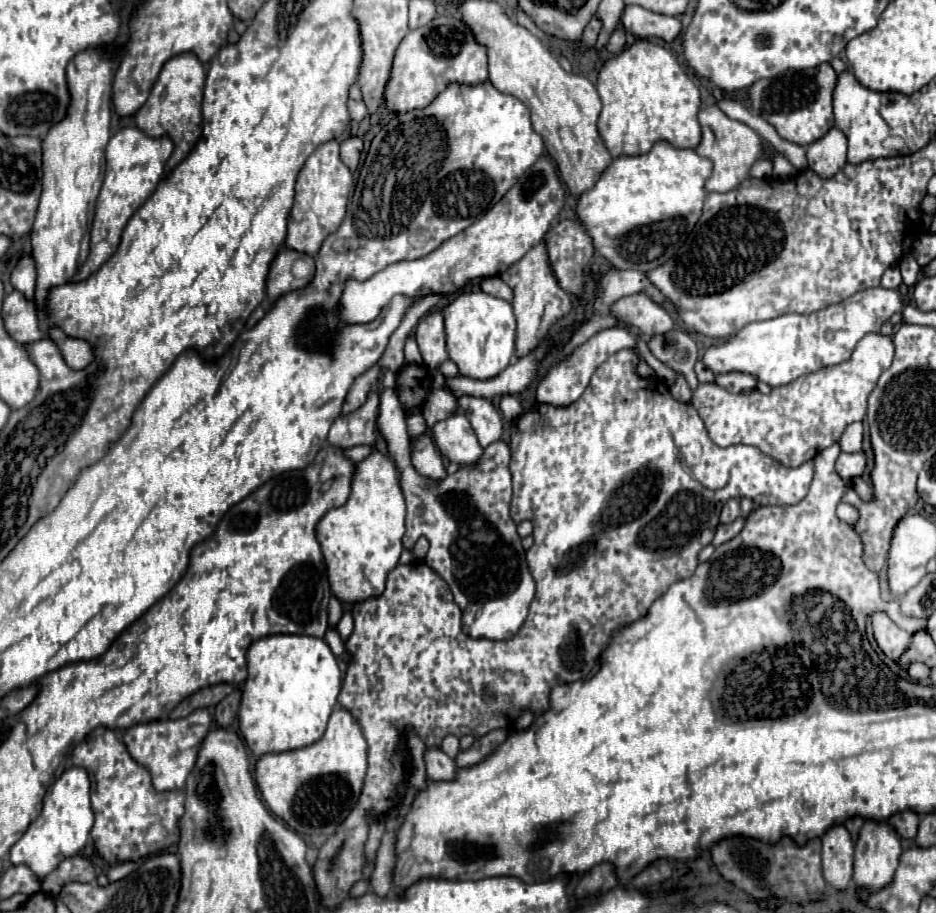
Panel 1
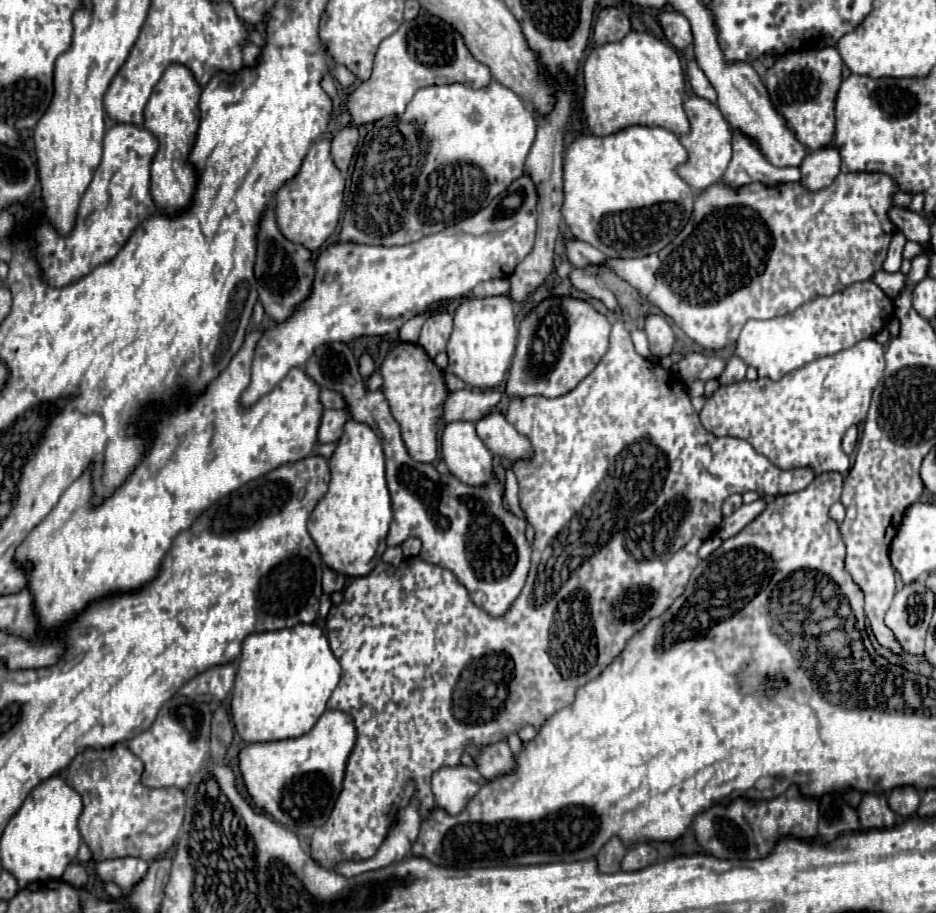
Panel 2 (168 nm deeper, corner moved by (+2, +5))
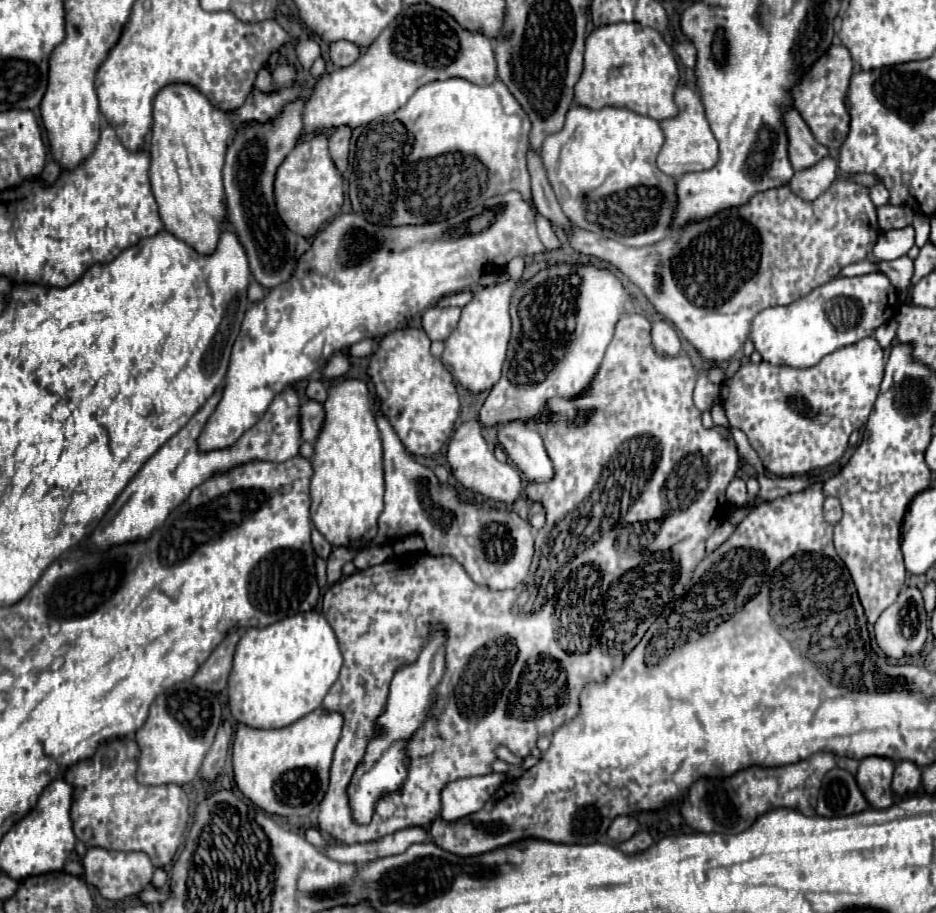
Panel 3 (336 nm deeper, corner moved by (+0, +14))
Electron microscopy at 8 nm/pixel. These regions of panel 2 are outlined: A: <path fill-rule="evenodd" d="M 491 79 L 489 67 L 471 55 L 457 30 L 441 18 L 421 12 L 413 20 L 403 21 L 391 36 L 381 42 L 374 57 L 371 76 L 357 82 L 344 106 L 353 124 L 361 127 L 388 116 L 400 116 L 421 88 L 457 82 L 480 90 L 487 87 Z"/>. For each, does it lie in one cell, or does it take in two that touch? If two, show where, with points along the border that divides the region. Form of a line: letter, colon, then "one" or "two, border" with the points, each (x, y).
A: one

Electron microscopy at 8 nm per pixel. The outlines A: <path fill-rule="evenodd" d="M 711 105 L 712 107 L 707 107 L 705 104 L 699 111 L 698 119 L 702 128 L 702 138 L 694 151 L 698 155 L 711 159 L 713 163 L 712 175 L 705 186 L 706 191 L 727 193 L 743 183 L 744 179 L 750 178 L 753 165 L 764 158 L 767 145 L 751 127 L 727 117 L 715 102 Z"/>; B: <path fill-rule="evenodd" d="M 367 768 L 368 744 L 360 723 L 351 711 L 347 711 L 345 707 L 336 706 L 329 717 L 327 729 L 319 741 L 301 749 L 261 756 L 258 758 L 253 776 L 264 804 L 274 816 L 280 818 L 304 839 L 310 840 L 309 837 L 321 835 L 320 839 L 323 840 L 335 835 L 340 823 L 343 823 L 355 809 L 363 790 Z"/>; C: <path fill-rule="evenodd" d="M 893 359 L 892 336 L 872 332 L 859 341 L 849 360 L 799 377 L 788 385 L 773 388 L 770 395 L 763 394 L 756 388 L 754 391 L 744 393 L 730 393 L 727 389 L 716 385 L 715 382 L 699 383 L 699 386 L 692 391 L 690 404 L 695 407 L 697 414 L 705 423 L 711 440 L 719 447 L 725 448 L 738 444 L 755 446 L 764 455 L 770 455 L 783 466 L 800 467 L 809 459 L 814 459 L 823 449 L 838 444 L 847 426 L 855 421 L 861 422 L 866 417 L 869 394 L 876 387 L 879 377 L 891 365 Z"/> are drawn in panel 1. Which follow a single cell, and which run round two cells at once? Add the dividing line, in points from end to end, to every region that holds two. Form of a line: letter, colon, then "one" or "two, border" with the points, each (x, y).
A: one
B: one
C: one

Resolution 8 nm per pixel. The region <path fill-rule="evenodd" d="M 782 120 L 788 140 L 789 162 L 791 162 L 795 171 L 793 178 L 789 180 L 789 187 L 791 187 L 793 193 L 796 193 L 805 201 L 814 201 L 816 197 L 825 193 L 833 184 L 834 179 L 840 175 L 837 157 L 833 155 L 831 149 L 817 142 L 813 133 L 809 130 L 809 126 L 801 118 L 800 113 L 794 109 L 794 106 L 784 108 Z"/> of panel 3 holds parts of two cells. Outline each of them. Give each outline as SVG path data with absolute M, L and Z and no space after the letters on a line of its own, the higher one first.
M794 106L784 108L782 120L788 140L789 162L795 172L811 167L827 154L832 153L831 149L817 142Z
M830 153L811 167L795 172L793 178L789 180L789 187L793 193L811 202L825 193L838 175L840 173L837 157Z

